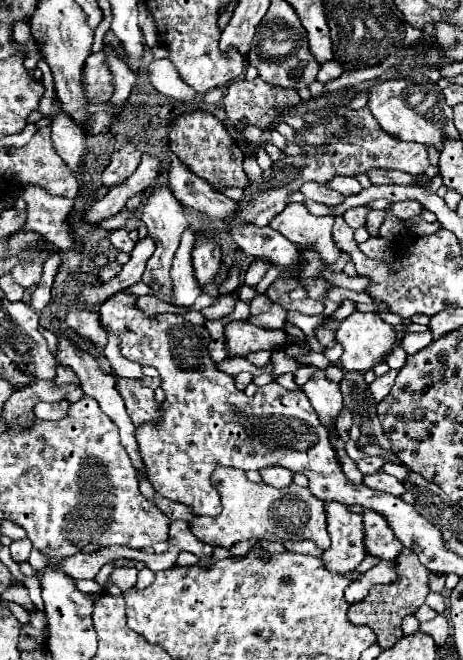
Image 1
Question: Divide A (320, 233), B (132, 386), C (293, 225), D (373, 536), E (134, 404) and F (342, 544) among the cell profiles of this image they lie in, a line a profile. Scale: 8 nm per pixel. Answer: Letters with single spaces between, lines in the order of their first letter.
A C
B E
D
F

